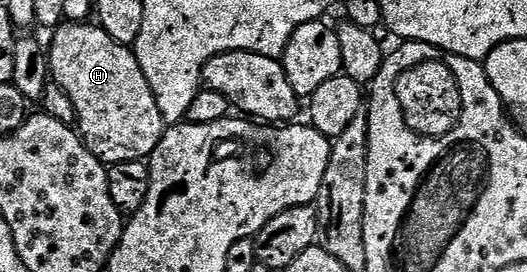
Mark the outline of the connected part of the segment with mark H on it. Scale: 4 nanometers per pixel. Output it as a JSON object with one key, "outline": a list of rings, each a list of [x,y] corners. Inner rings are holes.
{"outline":[[[66,22],[53,29],[54,41],[48,44],[48,63],[53,83],[60,87],[72,98],[72,106],[76,117],[76,128],[82,137],[82,141],[88,146],[92,154],[96,154],[103,164],[119,164],[129,160],[145,161],[156,150],[164,131],[164,121],[160,114],[160,106],[156,106],[156,97],[152,94],[152,86],[148,86],[148,78],[144,78],[144,70],[140,70],[140,62],[136,62],[133,51],[127,45],[116,42],[104,29],[94,22]]]}

